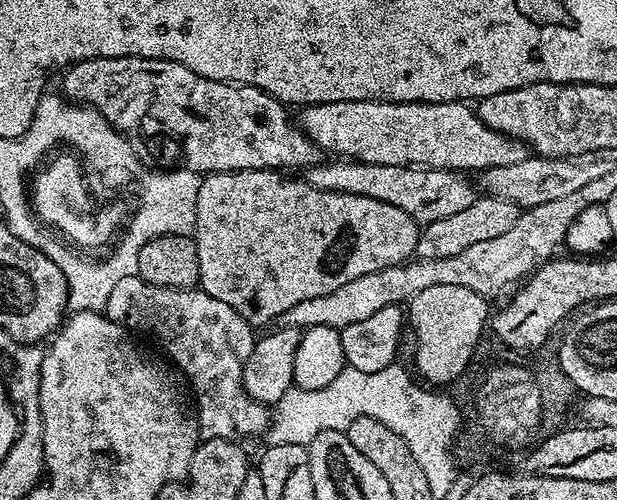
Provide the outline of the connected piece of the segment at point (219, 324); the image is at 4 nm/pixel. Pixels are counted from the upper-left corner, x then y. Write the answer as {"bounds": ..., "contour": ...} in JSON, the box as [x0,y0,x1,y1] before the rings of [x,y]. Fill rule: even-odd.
{"bounds":[102,276,270,440],"contour":[[[126,276],[126,280],[114,284],[110,296],[102,303],[102,310],[110,320],[114,320],[125,330],[153,338],[169,354],[167,357],[171,365],[183,375],[186,382],[188,377],[187,385],[190,387],[191,397],[192,394],[196,397],[194,417],[200,427],[201,439],[245,440],[244,438],[252,438],[255,434],[263,435],[267,431],[270,421],[269,407],[265,403],[253,400],[244,390],[244,365],[246,360],[250,360],[250,352],[254,348],[257,335],[254,333],[252,323],[247,322],[238,312],[234,312],[230,304],[214,300],[214,296],[199,288],[191,290],[162,288],[142,280],[139,276]]]}

